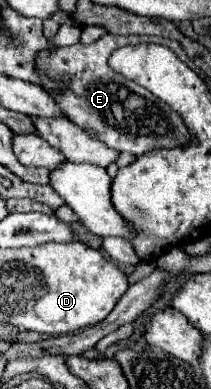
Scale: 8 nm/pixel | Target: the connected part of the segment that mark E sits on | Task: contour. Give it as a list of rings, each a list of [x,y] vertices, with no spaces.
[[[106,34],[88,46],[74,44],[66,48],[56,48],[52,54],[42,52],[38,58],[40,72],[52,78],[60,74],[70,76],[68,90],[52,92],[52,96],[58,100],[68,120],[72,120],[82,130],[86,130],[100,142],[108,144],[110,148],[118,152],[130,152],[130,154],[144,154],[156,148],[174,148],[174,146],[184,148],[192,142],[192,134],[188,132],[182,118],[178,120],[178,114],[160,98],[156,98],[152,92],[122,78],[112,68],[108,68],[108,56],[116,48],[128,46],[128,44],[140,44],[140,42],[162,44],[162,38]]]

